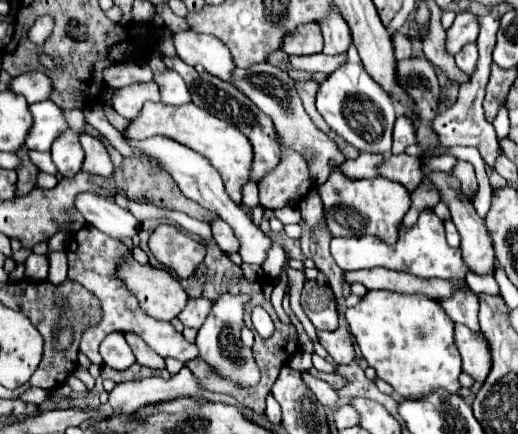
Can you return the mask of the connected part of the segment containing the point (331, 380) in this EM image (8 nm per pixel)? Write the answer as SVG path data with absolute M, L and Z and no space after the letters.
M310 370L314 376L318 376L320 380L324 380L324 382L328 382L334 390L338 390L338 388L342 388L344 384L346 384L346 380L340 376L340 374L336 374L336 372L332 372L332 374L326 374L326 372L318 372L318 370Z

